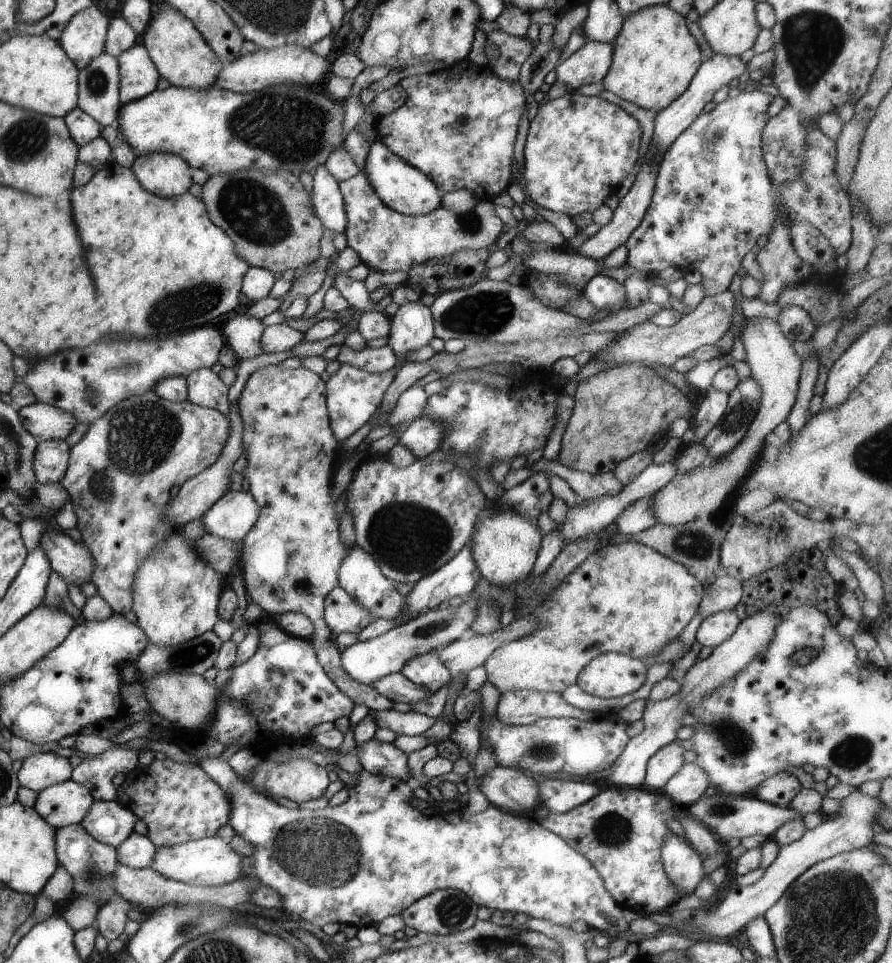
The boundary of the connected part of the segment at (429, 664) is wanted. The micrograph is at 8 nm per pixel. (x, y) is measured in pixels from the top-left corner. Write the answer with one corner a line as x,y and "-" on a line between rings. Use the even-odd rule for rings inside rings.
436,652
409,659
400,670
400,673
410,680
419,689
434,693
449,682
450,672
442,665

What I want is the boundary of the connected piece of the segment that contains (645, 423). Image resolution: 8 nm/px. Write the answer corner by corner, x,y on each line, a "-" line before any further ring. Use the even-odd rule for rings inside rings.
641,361
613,365
579,381
574,401
556,459
571,471
591,475
613,472
619,462
645,450
653,436
666,433
675,418
691,410
682,392

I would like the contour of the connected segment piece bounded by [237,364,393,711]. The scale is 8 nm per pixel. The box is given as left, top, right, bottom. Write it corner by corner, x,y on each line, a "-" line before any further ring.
279,364
266,365
253,371
247,378
245,384
243,384
240,392
240,398
237,401
238,413
242,420
242,435
241,444
243,446
243,452
245,455
245,468
243,468
242,477
249,481
248,491
252,495
254,502
259,508
257,521
254,526
247,532
247,535
242,539
242,550
240,552
241,572
243,576
243,583
245,583
245,593
247,602
252,601
257,604
265,614
275,617
282,613
300,613
305,614
313,626
313,633
310,638
307,639
311,644
313,651
315,652
318,665
321,666
323,672
327,675
327,678
333,682
353,704
363,704
369,711
380,711
392,708
392,702
383,698
378,692
375,692
373,688
362,685
360,682
349,678
348,674
344,673
344,670
340,665
340,652
341,648
338,648
334,642
335,636
331,634
329,628
326,626
324,619
322,618
322,611
324,608
324,599
327,592
338,585
337,570
341,560
345,557
346,551
350,549
352,545
345,546
339,540
338,522
335,518
334,504
330,500
330,481
333,472
337,469
340,463
335,460
336,448
338,446
336,438
333,436
333,431
329,426
327,409
326,409
326,386
318,374
304,368
297,367
296,369
284,369

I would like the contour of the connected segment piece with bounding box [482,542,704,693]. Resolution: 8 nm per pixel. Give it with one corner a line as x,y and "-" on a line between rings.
619,542
619,544
609,544
609,546
600,547
593,554
587,556
573,572
565,576
555,588
556,592
551,597
548,597
547,600
543,600
539,609
535,611
538,628
534,634
502,643
486,656
482,664
486,672
486,680
495,686
495,688
498,688
500,693
507,689
527,689
530,691
553,691
561,693
569,685
575,684
577,673
585,666
586,662
589,662
594,656
602,653
615,652
639,660
654,657
661,651
661,648
666,647
681,634
683,627
697,612
699,601
704,593
702,584
692,574
689,574
689,571
684,566
658,554
655,550
647,546
635,542

